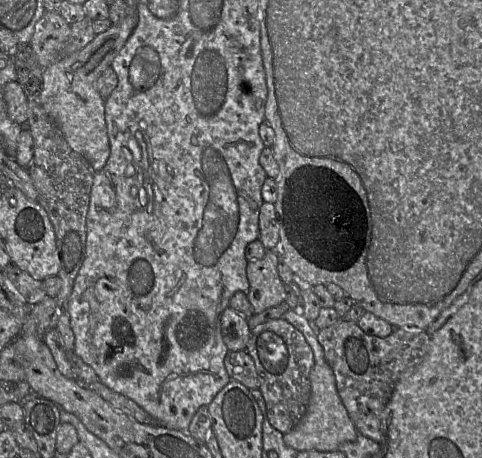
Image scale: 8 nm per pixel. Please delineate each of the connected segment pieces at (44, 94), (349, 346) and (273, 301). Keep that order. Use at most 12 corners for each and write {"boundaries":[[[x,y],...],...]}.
{"boundaries":[[[136,11],[43,68],[38,95],[69,146],[100,171],[110,155],[95,83]],[[340,318],[317,330],[357,431],[383,439],[382,412],[431,336],[387,337]],[[267,250],[246,267],[255,314],[283,303],[280,256]]]}

